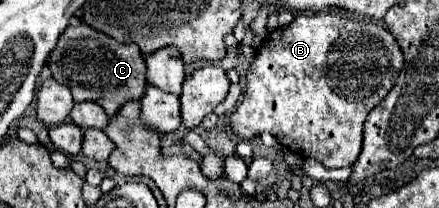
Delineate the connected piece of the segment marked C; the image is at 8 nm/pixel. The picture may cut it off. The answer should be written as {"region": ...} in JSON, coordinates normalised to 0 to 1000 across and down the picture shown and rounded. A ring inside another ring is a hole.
{"region":[[[187,106],[159,115],[146,144],[109,308],[118,327],[118,375],[150,404],[173,490],[219,490],[246,558],[264,558],[287,490],[319,481],[333,433],[333,317],[319,231],[310,212],[273,212]]]}

